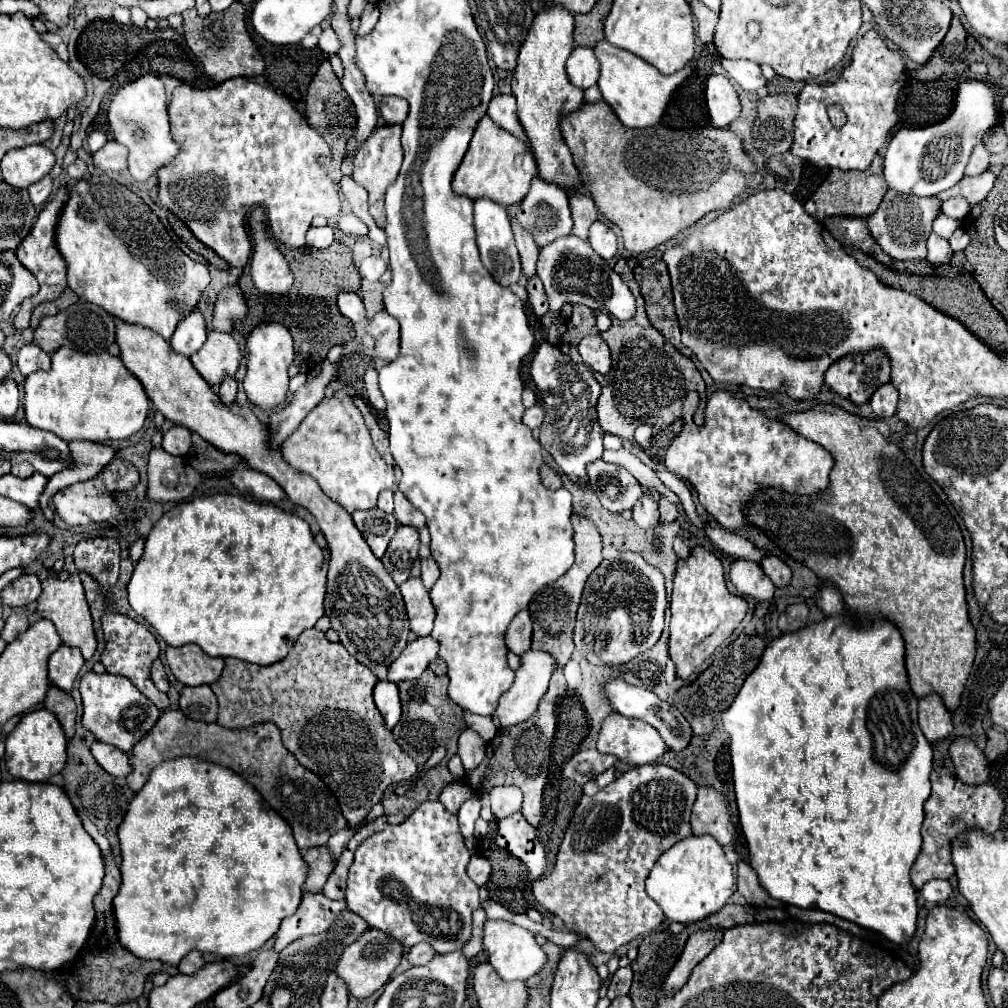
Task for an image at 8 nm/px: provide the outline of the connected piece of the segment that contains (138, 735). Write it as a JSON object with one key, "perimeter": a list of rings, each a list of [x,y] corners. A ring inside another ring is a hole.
{"perimeter":[[[86,673],[80,681],[80,693],[84,703],[82,713],[82,725],[94,733],[94,737],[102,743],[114,745],[120,751],[132,753],[134,745],[146,737],[146,733],[152,729],[152,725],[158,721],[160,711],[158,707],[148,701],[126,677],[122,675],[110,675],[110,673]]]}

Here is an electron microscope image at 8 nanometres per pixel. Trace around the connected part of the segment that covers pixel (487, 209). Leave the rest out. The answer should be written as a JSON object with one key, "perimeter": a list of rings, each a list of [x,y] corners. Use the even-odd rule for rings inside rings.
{"perimeter":[[[476,199],[474,201],[474,227],[476,227],[476,239],[478,239],[480,259],[482,259],[484,267],[492,273],[492,277],[500,285],[506,287],[510,283],[516,283],[520,277],[520,257],[518,257],[518,249],[514,245],[506,209],[500,207],[498,203],[492,203],[492,199]]]}

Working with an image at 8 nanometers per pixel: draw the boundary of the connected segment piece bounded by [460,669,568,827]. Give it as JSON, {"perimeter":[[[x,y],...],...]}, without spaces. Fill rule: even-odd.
{"perimeter":[[[556,669],[550,679],[550,689],[542,697],[538,711],[532,717],[528,717],[524,723],[518,723],[518,725],[506,727],[506,729],[498,729],[496,735],[486,743],[484,761],[476,769],[466,771],[466,775],[460,781],[476,793],[490,791],[496,785],[520,787],[524,793],[522,815],[526,817],[526,821],[530,825],[536,827],[538,821],[542,819],[542,791],[544,791],[546,777],[548,777],[546,771],[550,765],[550,747],[552,747],[552,739],[556,733],[556,721],[558,721],[556,707],[566,693],[568,693],[568,687],[566,687],[564,673],[562,673],[562,669]]]}

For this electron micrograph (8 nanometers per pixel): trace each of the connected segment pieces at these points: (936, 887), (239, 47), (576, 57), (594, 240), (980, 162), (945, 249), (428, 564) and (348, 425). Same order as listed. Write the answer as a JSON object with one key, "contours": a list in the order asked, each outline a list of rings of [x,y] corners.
{"contours":[[[[932,879],[922,887],[921,896],[927,901],[938,905],[945,903],[948,900],[948,895],[951,895],[952,887],[947,880]]],[[[234,1],[222,13],[210,13],[206,17],[198,17],[196,9],[190,9],[184,11],[182,17],[184,17],[186,43],[192,49],[192,53],[202,61],[206,73],[212,77],[214,83],[222,83],[232,77],[252,79],[264,71],[264,59],[248,35],[244,21],[244,7],[240,1]]],[[[576,47],[566,61],[568,79],[580,89],[588,89],[588,87],[596,85],[598,71],[600,71],[600,65],[598,65],[592,49],[588,49],[588,47]]],[[[596,221],[592,227],[590,227],[590,233],[588,233],[588,241],[592,245],[592,249],[606,261],[610,261],[614,255],[616,255],[616,235],[614,231],[602,223],[602,221]]],[[[980,143],[980,145],[974,149],[974,153],[972,153],[970,163],[968,163],[964,175],[966,175],[966,177],[972,177],[972,175],[984,173],[984,171],[988,169],[988,159],[990,159],[990,153],[988,153],[988,149]]],[[[930,233],[928,241],[926,241],[926,251],[928,251],[926,259],[928,259],[932,265],[936,265],[936,267],[938,267],[938,265],[948,263],[948,261],[950,261],[950,257],[952,257],[950,243],[948,243],[946,239],[938,237],[936,233]]],[[[432,557],[420,559],[420,565],[422,565],[422,583],[424,583],[426,589],[430,589],[430,587],[436,583],[438,575],[440,575],[438,565],[436,565],[436,561],[434,561]]],[[[336,391],[332,399],[322,399],[282,443],[280,451],[296,471],[312,475],[322,491],[348,513],[376,507],[378,493],[394,485],[392,465],[378,455],[362,413],[346,391]]]]}

